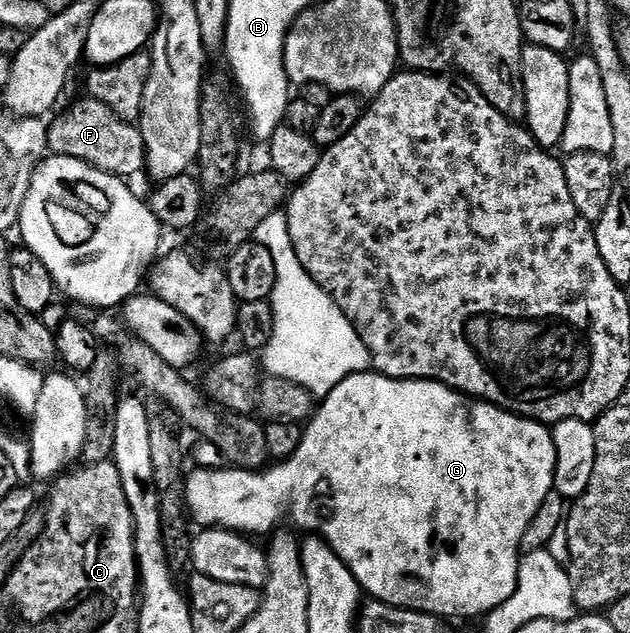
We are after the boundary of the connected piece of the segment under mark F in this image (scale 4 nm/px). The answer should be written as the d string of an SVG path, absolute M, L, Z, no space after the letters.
M86 98L83 104L66 112L48 128L48 148L55 156L71 156L90 164L100 171L110 172L121 178L131 178L147 167L146 143L141 127L129 120L120 120L104 102Z

